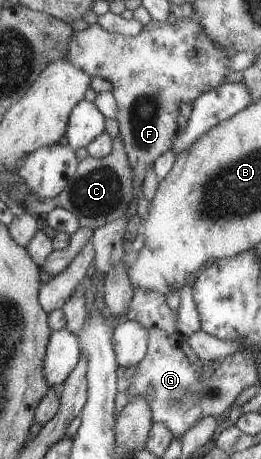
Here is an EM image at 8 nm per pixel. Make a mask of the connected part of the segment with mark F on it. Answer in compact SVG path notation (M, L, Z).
M194 16L176 19L174 24L150 19L138 34L132 36L106 32L97 23L71 36L68 52L71 63L90 78L100 76L112 86L111 92L117 104L118 138L132 171L133 195L124 214L95 228L89 240L94 249L94 270L100 280L124 256L124 228L130 217L136 214L136 197L146 168L171 148L177 134L179 104L190 104L204 91L220 85L224 77L231 73L226 64L234 53L234 49L215 45Z

